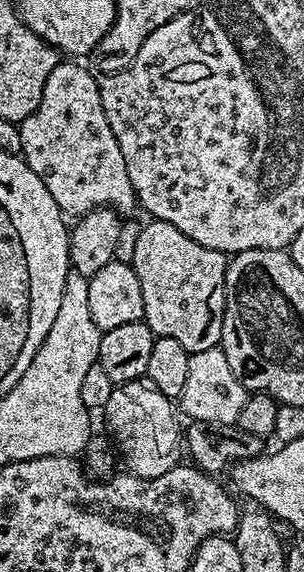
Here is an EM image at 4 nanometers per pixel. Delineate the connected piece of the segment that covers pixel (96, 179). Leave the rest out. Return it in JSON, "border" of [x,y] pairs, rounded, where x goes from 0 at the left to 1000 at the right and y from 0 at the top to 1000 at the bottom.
{"border":[[[201,105],[161,126],[161,140],[148,140],[148,161],[135,161],[135,182],[79,213],[63,215],[69,231],[69,271],[79,283],[122,308],[135,308],[135,322],[161,329],[161,343],[194,358],[211,376],[270,378],[326,360],[359,360],[418,378],[431,365],[447,365],[444,330],[424,315],[424,301],[411,301],[411,273],[398,273],[398,259],[385,252],[385,238],[372,238],[372,224],[359,224],[359,210],[345,210],[345,189],[332,182],[332,161],[306,140],[296,121],[283,114],[257,115],[257,107]]]}

